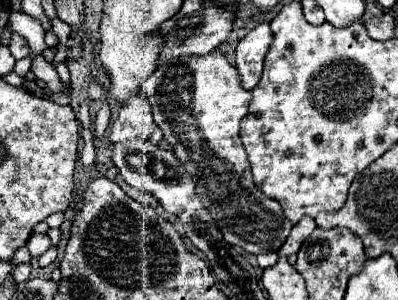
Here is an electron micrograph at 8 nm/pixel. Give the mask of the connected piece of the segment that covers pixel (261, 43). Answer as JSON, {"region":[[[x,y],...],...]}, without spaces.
{"region":[[[262,23],[252,29],[236,47],[236,69],[242,77],[242,87],[254,89],[262,75],[264,57],[272,43],[270,25]]]}

